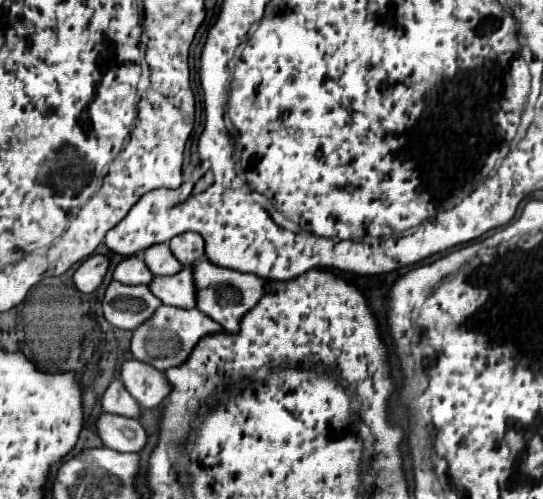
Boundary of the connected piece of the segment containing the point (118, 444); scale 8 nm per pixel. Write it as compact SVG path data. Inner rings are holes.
M110 413L100 415L98 433L104 445L118 453L138 453L144 449L148 441L148 435L140 421Z

